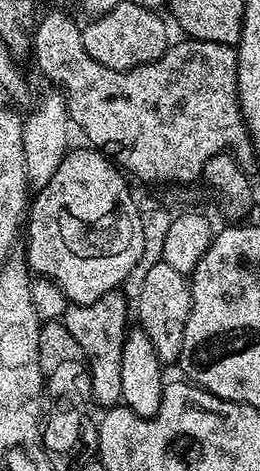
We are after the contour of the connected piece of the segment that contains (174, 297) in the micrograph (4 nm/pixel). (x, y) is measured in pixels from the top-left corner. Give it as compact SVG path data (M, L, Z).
M159 262L151 265L151 270L147 272L147 277L143 277L143 289L139 289L139 297L135 301L135 319L139 322L140 330L147 333L147 337L151 337L151 345L155 345L155 353L160 357L162 364L176 364L181 358L181 350L183 349L183 333L187 329L187 321L191 313L191 305L193 304L193 291L191 283L186 276L179 273L179 269L171 269L171 265Z

